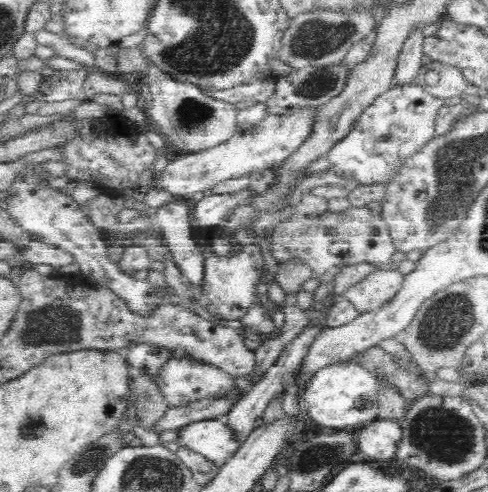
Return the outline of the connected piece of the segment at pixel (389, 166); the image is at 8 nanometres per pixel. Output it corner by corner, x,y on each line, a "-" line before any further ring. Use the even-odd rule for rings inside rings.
417,83
395,84
389,91
380,95
353,124
351,131
340,139
331,152
326,156
329,162
328,170
346,178
355,180
358,184
391,184
405,168
405,165
417,155
419,150
436,137
434,132
434,117
439,108
443,107
443,100
435,99

